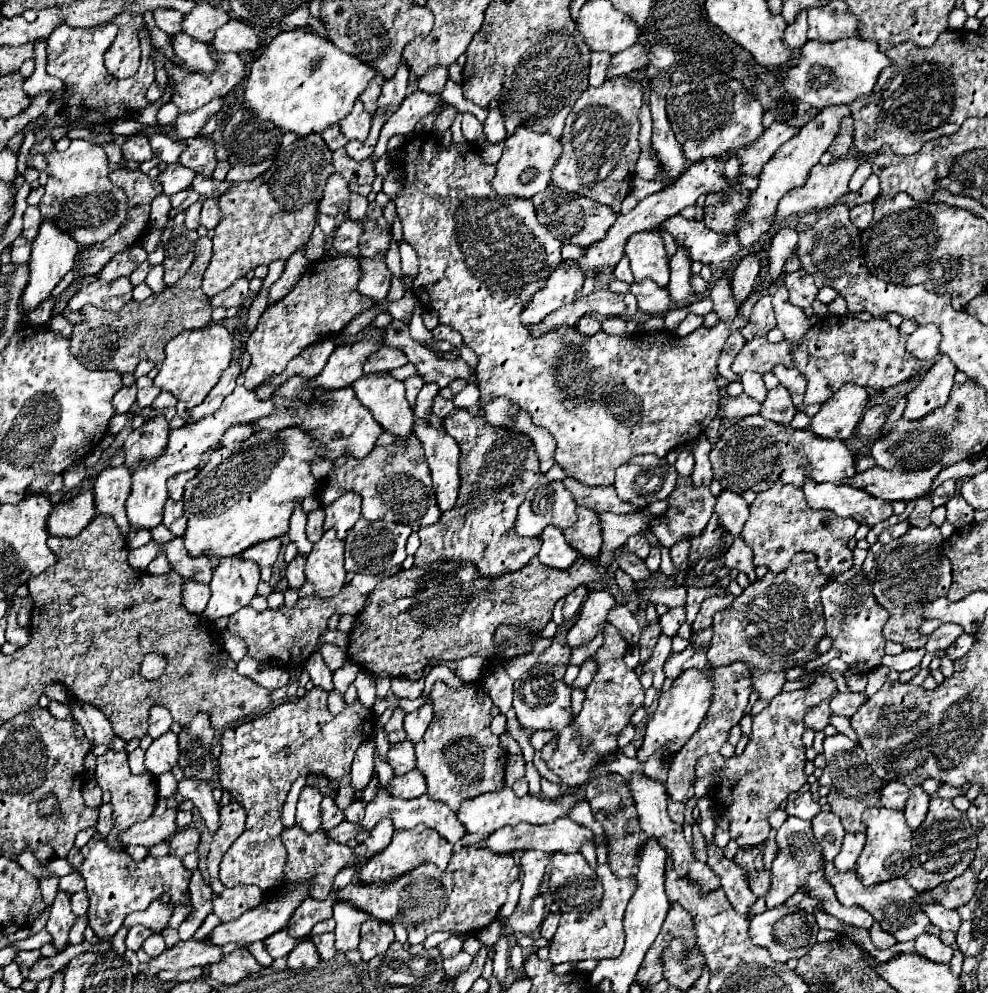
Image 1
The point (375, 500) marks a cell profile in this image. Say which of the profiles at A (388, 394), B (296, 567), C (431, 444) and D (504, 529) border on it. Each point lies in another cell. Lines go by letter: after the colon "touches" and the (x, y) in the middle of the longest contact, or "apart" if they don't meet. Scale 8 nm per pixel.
A: touches (405, 438)
B: apart
C: touches (429, 471)
D: touches (433, 522)

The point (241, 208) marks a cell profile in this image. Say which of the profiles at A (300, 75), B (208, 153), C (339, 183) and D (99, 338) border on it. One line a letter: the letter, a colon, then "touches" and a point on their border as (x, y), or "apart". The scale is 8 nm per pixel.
A: touches (301, 134)
B: apart
C: touches (323, 192)
D: touches (205, 270)

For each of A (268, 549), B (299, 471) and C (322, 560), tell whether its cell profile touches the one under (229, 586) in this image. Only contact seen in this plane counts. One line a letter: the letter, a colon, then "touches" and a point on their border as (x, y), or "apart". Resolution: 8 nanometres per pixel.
A: touches (250, 560)
B: touches (230, 556)
C: apart

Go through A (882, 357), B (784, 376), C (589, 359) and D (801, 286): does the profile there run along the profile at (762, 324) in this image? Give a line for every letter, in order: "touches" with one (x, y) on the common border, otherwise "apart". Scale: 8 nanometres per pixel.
A: touches (755, 336)
B: apart
C: touches (745, 326)
D: apart

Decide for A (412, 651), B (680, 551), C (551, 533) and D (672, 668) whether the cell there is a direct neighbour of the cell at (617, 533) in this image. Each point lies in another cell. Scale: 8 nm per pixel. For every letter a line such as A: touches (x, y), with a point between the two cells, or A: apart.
A: touches (604, 567)
B: apart
C: apart
D: apart

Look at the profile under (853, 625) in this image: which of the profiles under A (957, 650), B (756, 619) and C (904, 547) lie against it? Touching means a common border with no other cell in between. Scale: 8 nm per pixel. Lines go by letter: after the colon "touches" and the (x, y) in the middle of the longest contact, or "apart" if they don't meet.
A: apart
B: touches (820, 599)
C: touches (885, 611)

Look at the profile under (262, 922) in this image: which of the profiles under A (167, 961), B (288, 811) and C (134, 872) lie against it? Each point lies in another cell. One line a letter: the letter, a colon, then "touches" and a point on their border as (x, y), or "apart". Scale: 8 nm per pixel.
A: touches (208, 935)
B: apart
C: apart

